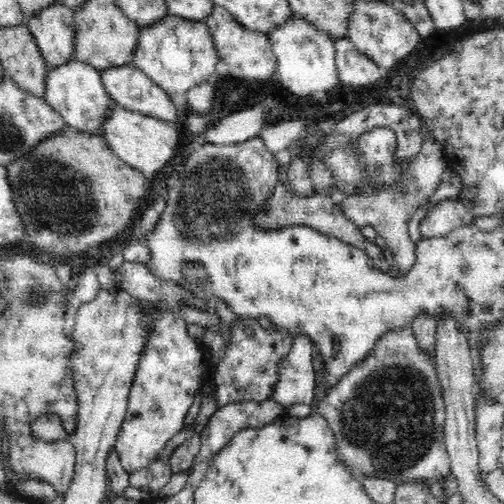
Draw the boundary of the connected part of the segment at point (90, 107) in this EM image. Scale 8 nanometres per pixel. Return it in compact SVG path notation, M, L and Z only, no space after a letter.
M74 57L66 64L60 64L54 68L48 67L48 74L44 80L44 98L56 113L64 117L68 126L77 128L80 132L96 135L100 135L102 132L106 114L114 106L119 105L112 97L108 96L108 90L102 83L100 71Z

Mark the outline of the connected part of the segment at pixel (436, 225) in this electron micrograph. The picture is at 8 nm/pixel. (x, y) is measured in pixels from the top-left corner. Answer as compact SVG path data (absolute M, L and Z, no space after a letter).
M459 198L441 200L430 208L428 217L422 220L420 225L422 238L446 236L456 228L473 225L474 220L475 217Z

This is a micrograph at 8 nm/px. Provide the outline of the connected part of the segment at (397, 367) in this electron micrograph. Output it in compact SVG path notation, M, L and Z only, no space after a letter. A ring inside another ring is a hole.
M402 326L402 328L392 328L388 330L384 336L380 336L376 340L376 347L368 354L368 357L360 363L354 364L344 376L337 381L333 381L333 385L328 388L328 396L325 396L318 402L317 412L328 420L328 426L334 432L336 437L336 448L338 448L338 458L346 465L346 469L350 470L352 477L378 477L385 478L389 481L394 481L397 485L406 482L415 481L432 481L440 480L443 477L451 475L451 460L446 454L445 442L443 435L443 428L445 425L445 402L443 401L443 388L437 377L437 370L435 367L435 359L432 355L428 355L424 349L420 349L416 342L416 337L413 335L411 326ZM428 394L430 394L430 412L432 412L432 426L428 426Z

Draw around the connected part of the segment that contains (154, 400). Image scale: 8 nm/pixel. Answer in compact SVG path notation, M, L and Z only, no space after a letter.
M152 309L147 316L151 318L151 321L149 322L149 335L147 336L146 348L142 352L135 375L133 376L127 413L121 424L115 444L118 457L120 457L120 464L128 473L146 468L154 461L158 461L162 450L183 429L186 412L194 404L196 392L201 391L200 378L205 373L208 373L212 364L210 355L200 343L200 340L192 338L189 335L187 324L182 316L168 309L166 311Z

